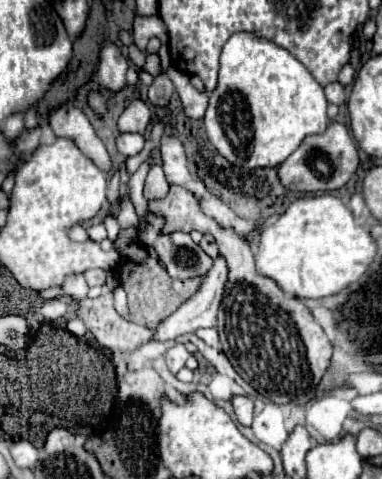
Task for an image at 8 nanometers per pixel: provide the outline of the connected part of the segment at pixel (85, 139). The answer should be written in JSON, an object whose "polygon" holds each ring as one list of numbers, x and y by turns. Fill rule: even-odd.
{"polygon":[[60,105,58,109,50,111,48,125,56,137,72,139,82,149,82,153,88,155,102,171,112,169,112,161,104,143,98,139,88,117,80,109,70,107,68,111,68,105]]}

